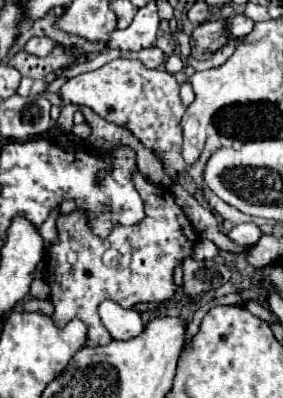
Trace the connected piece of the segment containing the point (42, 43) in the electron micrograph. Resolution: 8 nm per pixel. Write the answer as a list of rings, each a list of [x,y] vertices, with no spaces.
[[[31,38],[25,44],[25,52],[33,54],[33,56],[47,56],[53,50],[55,42],[51,42],[51,38]]]

